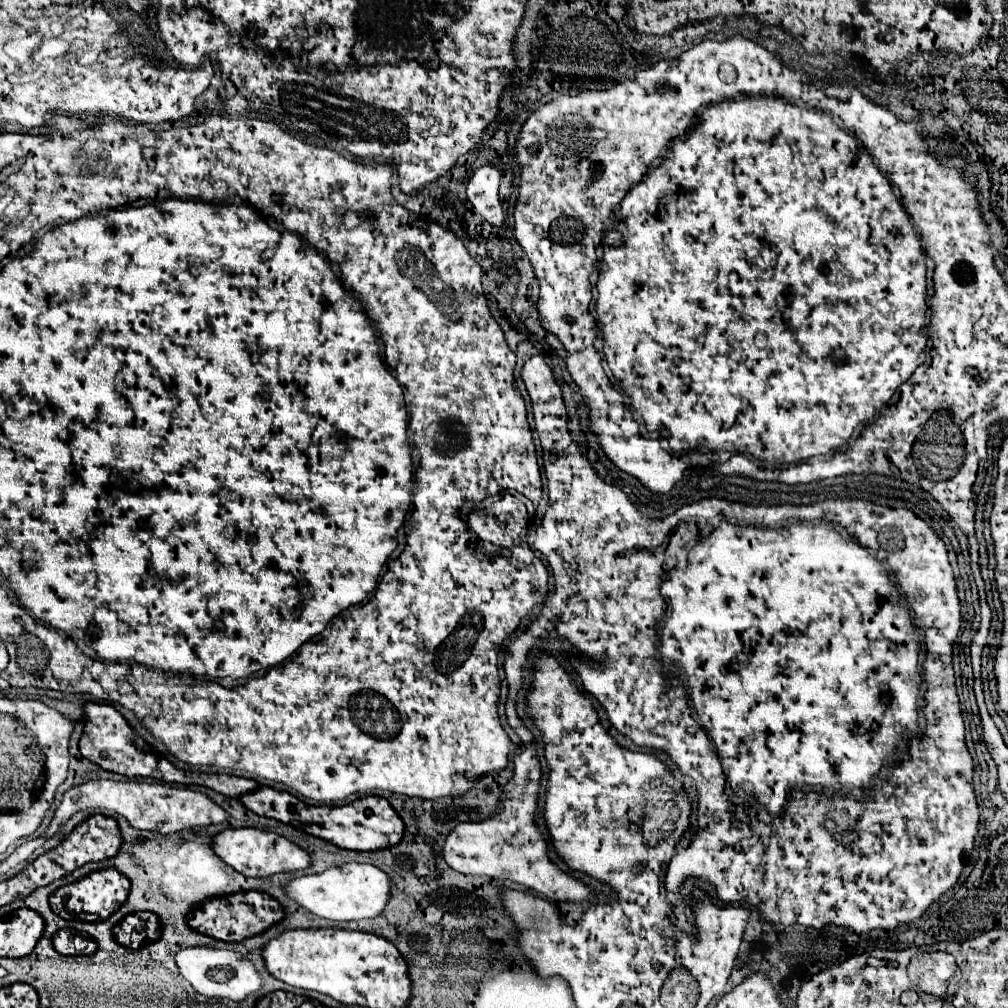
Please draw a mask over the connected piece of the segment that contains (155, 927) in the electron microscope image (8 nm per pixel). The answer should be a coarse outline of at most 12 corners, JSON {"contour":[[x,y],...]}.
{"contour":[[133,912],[113,928],[117,944],[137,950],[159,940],[153,912]]}

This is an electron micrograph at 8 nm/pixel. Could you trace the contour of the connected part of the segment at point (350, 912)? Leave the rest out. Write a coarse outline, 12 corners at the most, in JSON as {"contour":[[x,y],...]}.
{"contour":[[349,862],[283,886],[315,916],[379,916],[389,876]]}

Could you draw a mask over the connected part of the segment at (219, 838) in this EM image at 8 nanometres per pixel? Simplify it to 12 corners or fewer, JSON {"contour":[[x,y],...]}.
{"contour":[[225,828],[213,852],[245,876],[303,870],[297,844],[257,828]]}

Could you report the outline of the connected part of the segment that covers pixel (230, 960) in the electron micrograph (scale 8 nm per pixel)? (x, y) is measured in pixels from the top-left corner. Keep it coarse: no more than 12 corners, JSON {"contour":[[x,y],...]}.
{"contour":[[183,948],[179,974],[207,998],[239,1002],[263,986],[231,950]]}

